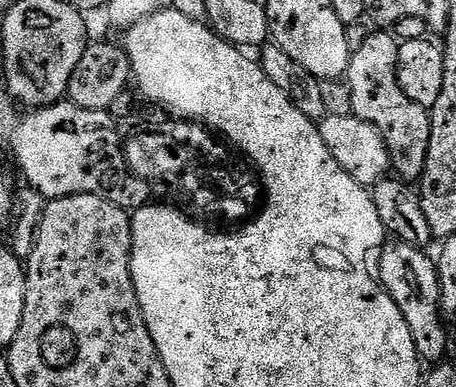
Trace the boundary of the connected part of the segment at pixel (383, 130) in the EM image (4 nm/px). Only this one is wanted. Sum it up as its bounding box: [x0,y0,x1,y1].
[347,32,431,183]

